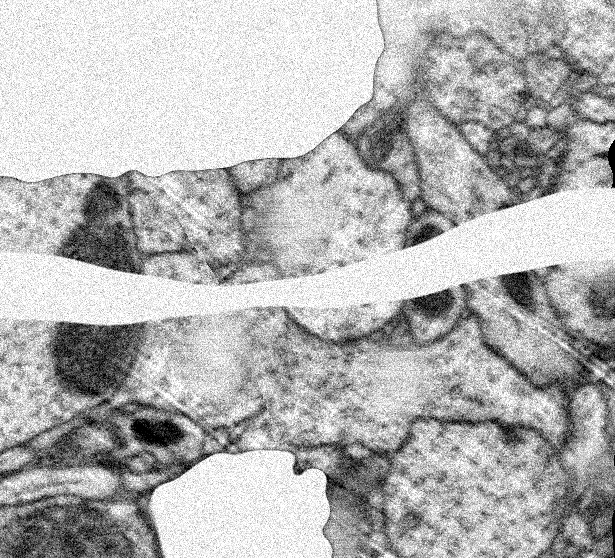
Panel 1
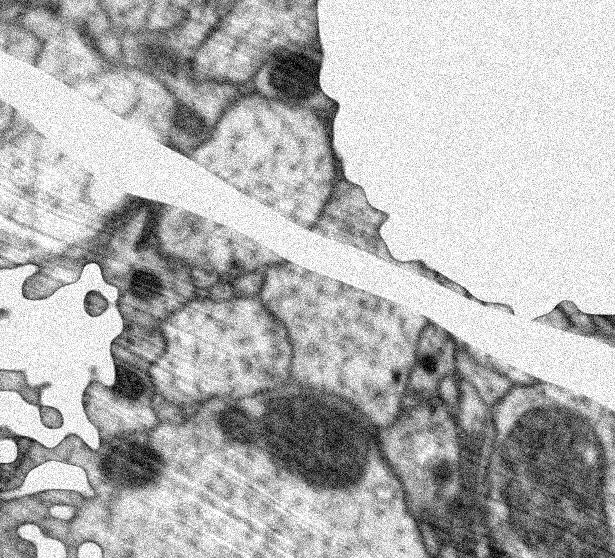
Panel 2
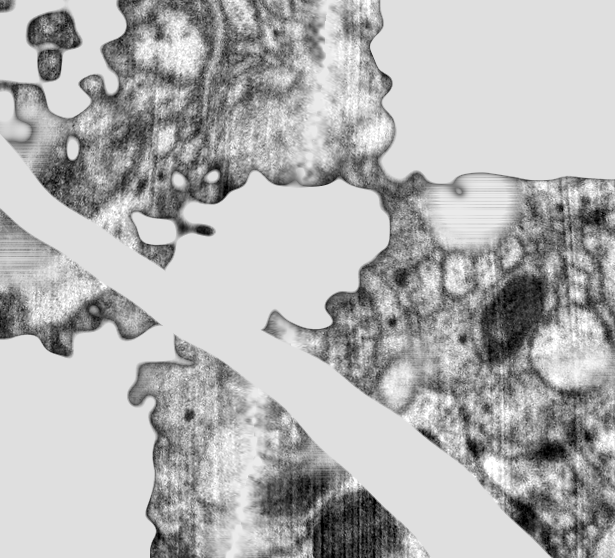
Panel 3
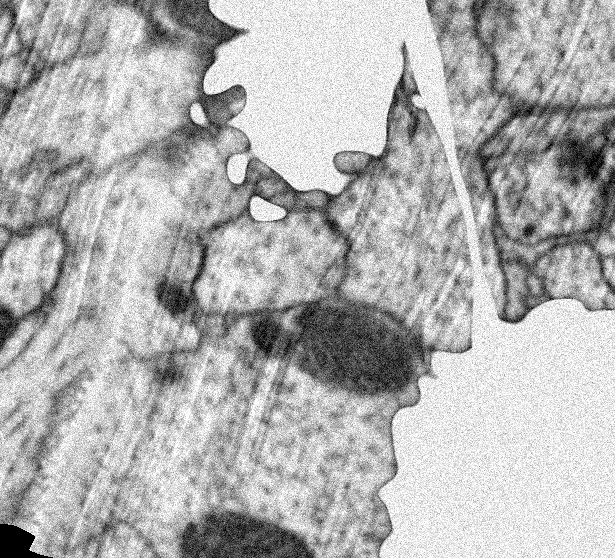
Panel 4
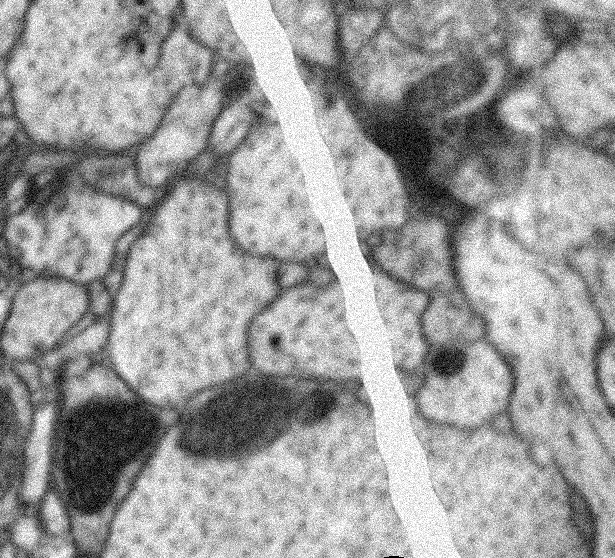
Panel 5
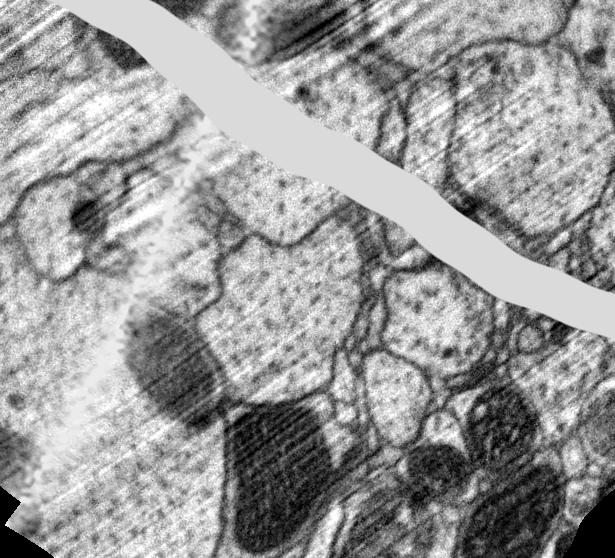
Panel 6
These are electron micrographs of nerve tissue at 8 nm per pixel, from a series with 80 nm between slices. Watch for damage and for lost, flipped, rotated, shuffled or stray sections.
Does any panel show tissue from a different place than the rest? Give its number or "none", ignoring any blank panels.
3

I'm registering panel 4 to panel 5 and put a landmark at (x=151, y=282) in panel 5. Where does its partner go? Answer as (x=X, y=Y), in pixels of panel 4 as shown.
(x=457, y=244)

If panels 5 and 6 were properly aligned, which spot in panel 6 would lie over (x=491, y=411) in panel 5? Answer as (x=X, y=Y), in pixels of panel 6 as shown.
(x=17, y=226)

